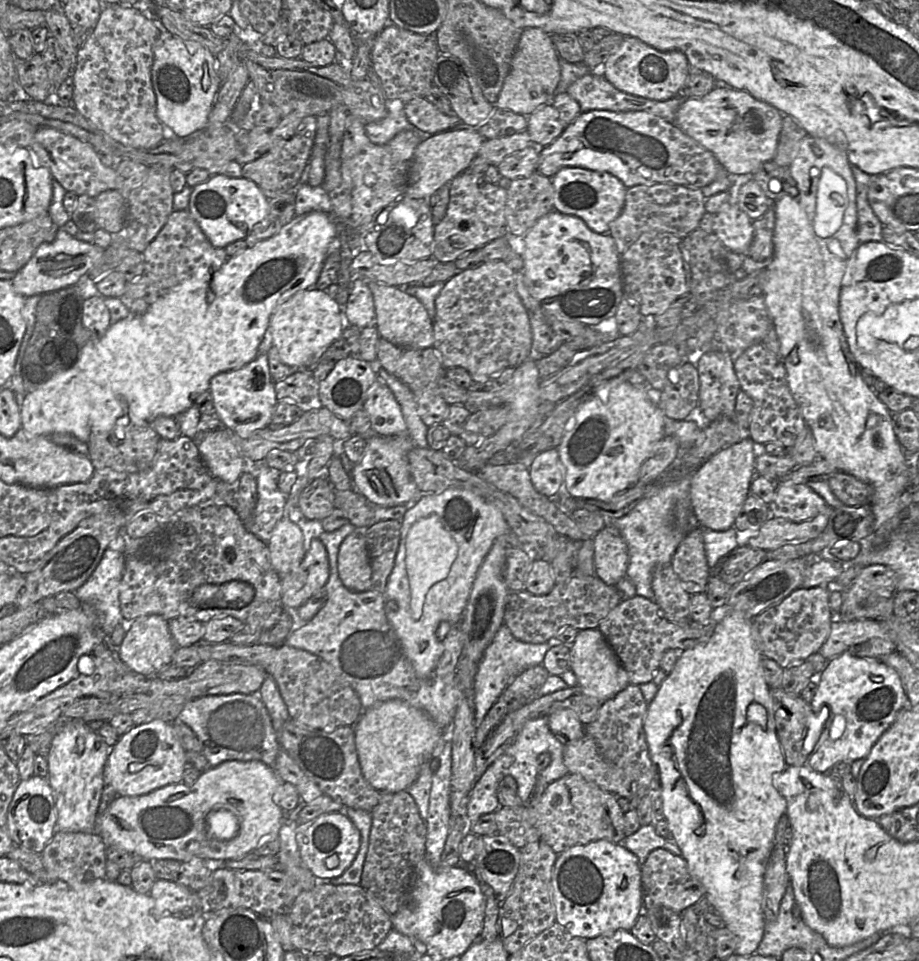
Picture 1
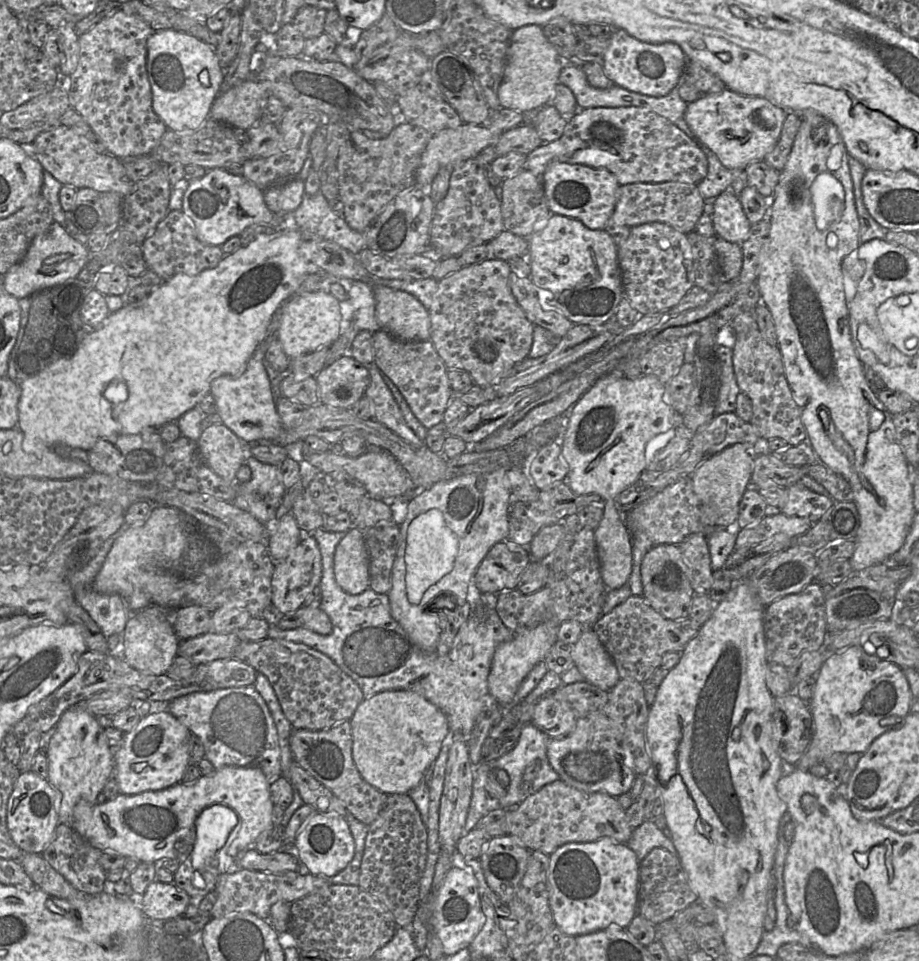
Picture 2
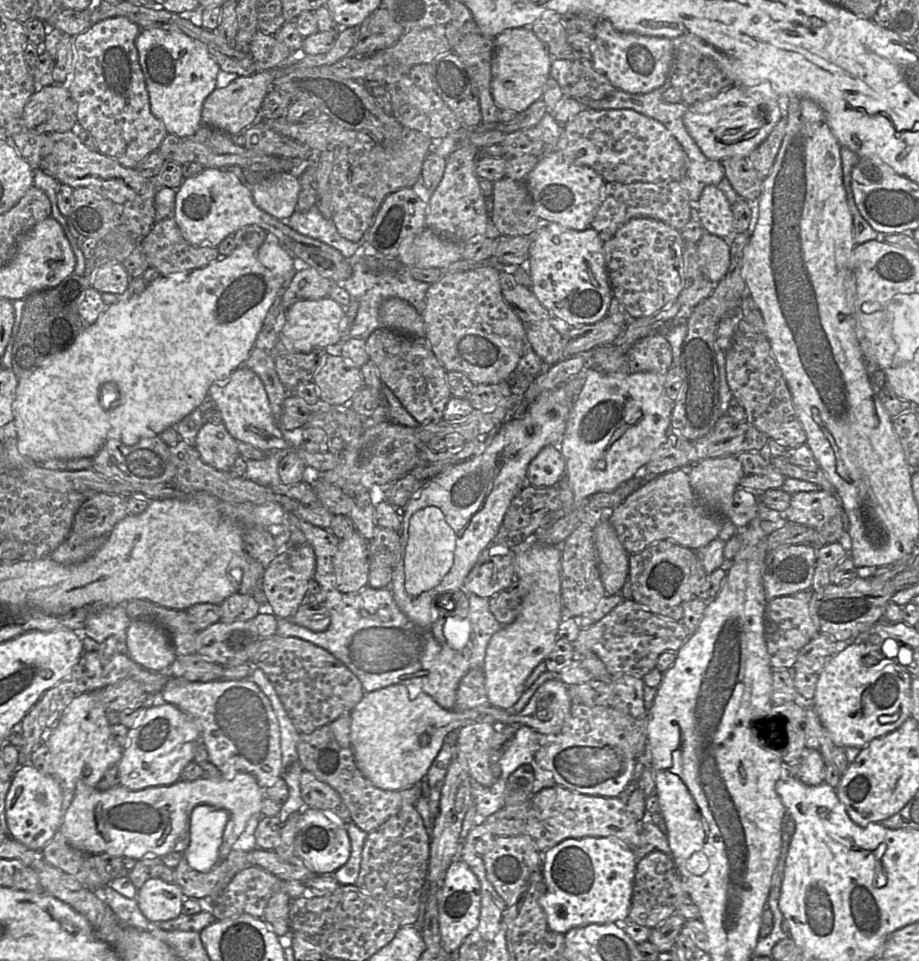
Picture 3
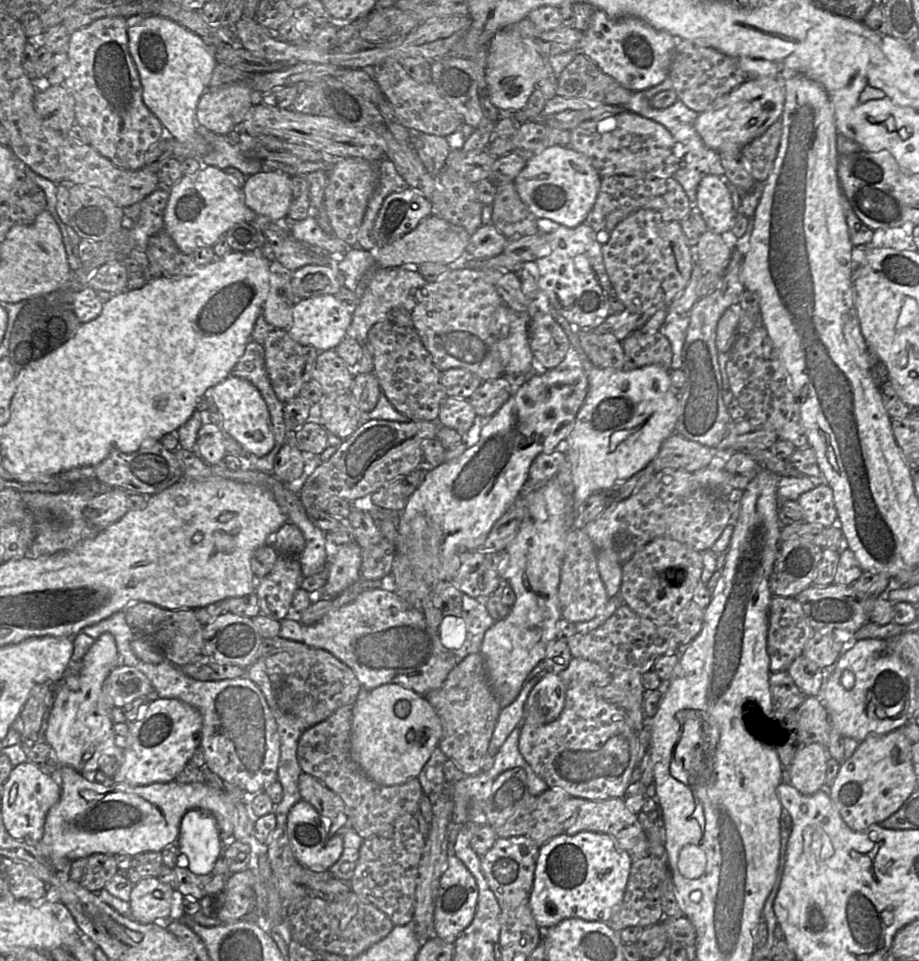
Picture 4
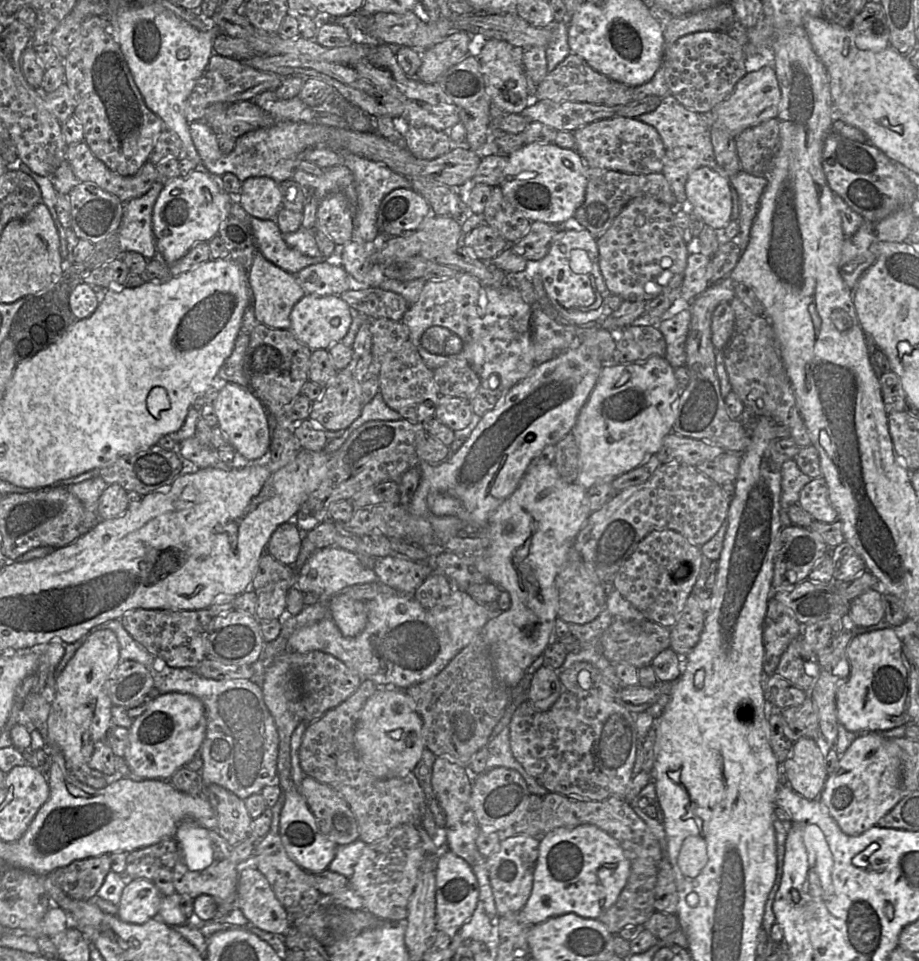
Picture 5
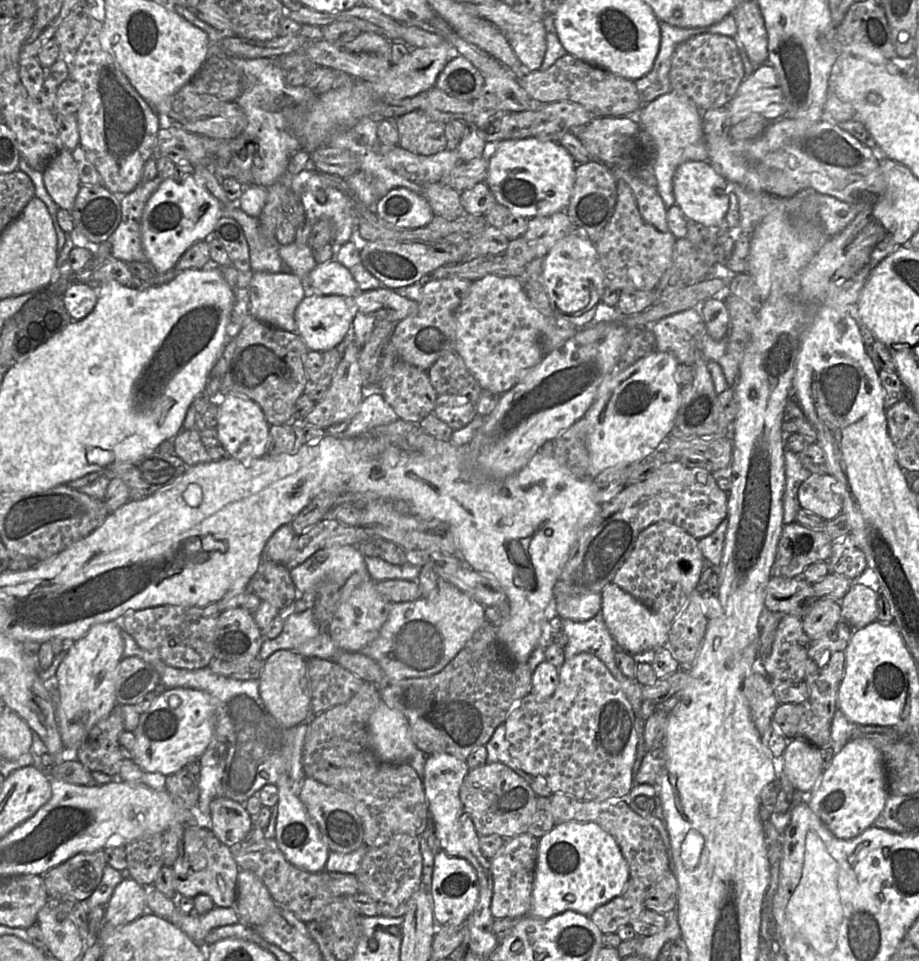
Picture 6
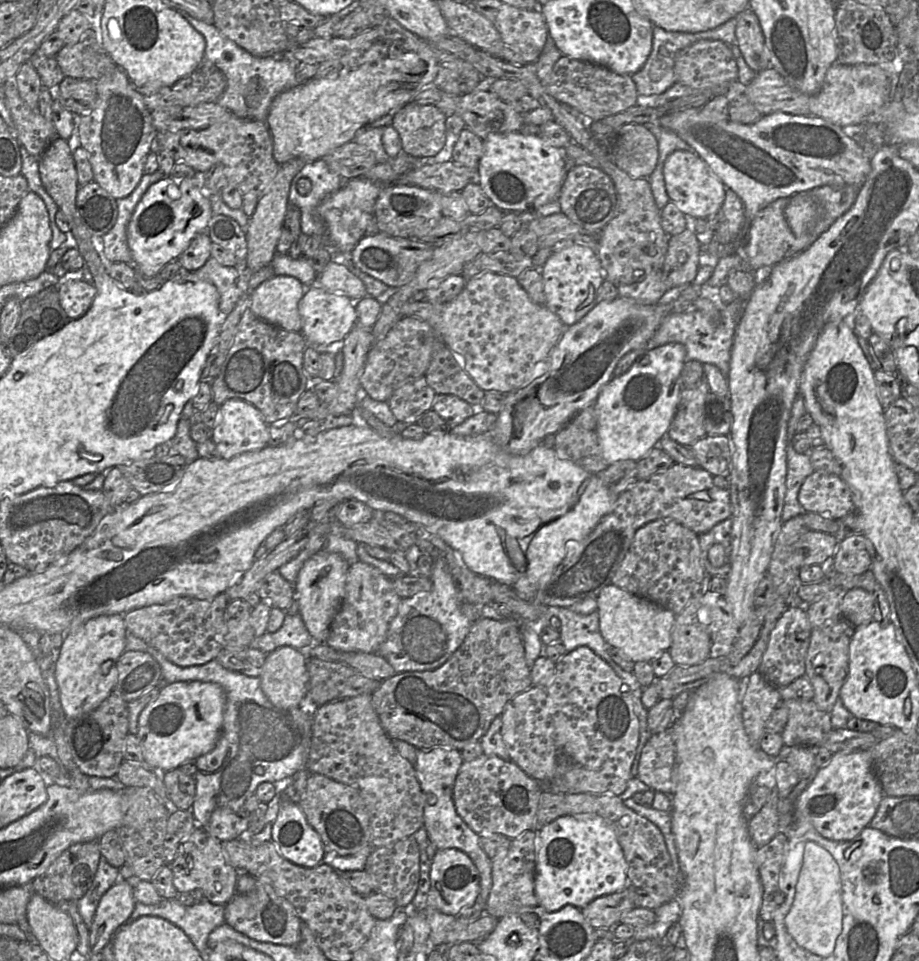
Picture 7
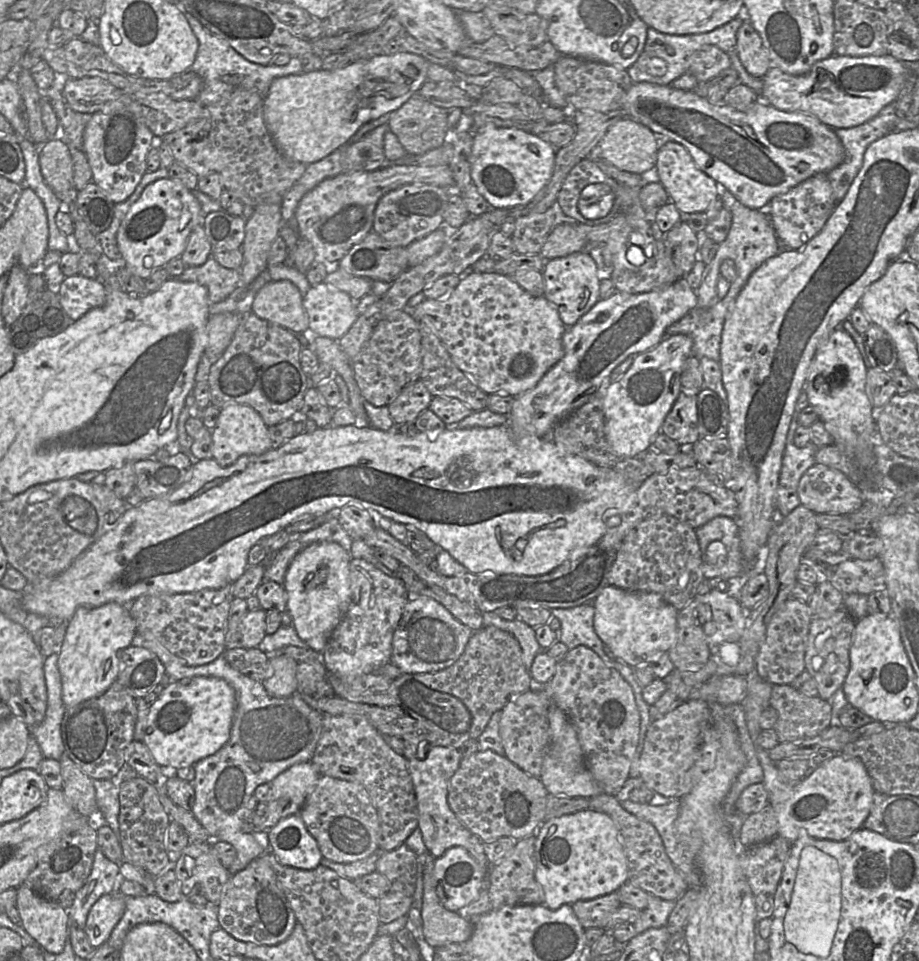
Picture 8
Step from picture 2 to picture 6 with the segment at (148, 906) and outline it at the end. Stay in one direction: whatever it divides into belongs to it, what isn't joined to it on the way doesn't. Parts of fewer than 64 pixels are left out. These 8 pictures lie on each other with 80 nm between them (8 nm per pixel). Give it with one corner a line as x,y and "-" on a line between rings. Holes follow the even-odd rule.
131,878
119,883
104,907
103,924
113,927
126,925
147,911
147,887

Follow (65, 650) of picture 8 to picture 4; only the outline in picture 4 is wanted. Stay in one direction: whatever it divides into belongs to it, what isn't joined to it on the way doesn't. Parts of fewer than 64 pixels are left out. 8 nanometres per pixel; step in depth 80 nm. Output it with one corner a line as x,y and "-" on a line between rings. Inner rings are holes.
111,633
100,635
85,656
81,660
82,668
79,674
80,687
76,691
66,687
57,687
54,702
49,711
48,724
45,731
45,742
54,750
58,766
71,766
81,775
86,772
99,770
99,759
103,755
114,757
117,761
123,761
123,750
115,744
111,717
112,706
106,702
104,694
104,682
110,672
120,664
120,657
115,638

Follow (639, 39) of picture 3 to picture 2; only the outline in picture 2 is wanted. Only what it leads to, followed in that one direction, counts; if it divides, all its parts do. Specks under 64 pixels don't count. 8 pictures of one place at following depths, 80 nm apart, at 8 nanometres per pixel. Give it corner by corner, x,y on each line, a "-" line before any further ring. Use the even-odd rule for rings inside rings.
612,29
601,66
614,85
639,94
661,97
678,83
688,60
675,43
650,44
639,41
625,31

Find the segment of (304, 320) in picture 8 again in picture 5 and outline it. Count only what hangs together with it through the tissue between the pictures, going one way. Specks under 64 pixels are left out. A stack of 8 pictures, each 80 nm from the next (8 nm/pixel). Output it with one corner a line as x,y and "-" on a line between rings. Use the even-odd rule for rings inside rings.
256,248
254,261
249,270
249,285
251,304
254,306
257,321
274,329
289,330
291,328
291,311
306,294
295,276
268,261

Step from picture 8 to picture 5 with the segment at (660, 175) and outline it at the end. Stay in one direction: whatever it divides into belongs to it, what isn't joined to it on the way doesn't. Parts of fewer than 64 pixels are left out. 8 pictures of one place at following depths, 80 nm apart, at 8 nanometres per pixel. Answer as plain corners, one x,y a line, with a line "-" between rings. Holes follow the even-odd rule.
700,167
688,177
685,192
691,209
705,225
724,229
731,220
732,199
729,177
709,167

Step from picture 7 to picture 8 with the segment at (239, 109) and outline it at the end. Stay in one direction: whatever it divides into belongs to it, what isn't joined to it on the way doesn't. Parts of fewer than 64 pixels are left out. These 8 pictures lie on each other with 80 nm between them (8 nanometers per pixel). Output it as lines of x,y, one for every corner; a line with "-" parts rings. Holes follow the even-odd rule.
182,9
182,12
198,39
198,51
191,70
203,79
204,86
195,99
206,107
216,104
237,89
256,90
265,97
270,85
276,78
303,73
301,59
292,57
285,66
260,65
252,63
236,52
224,39
212,33
203,26
193,15

